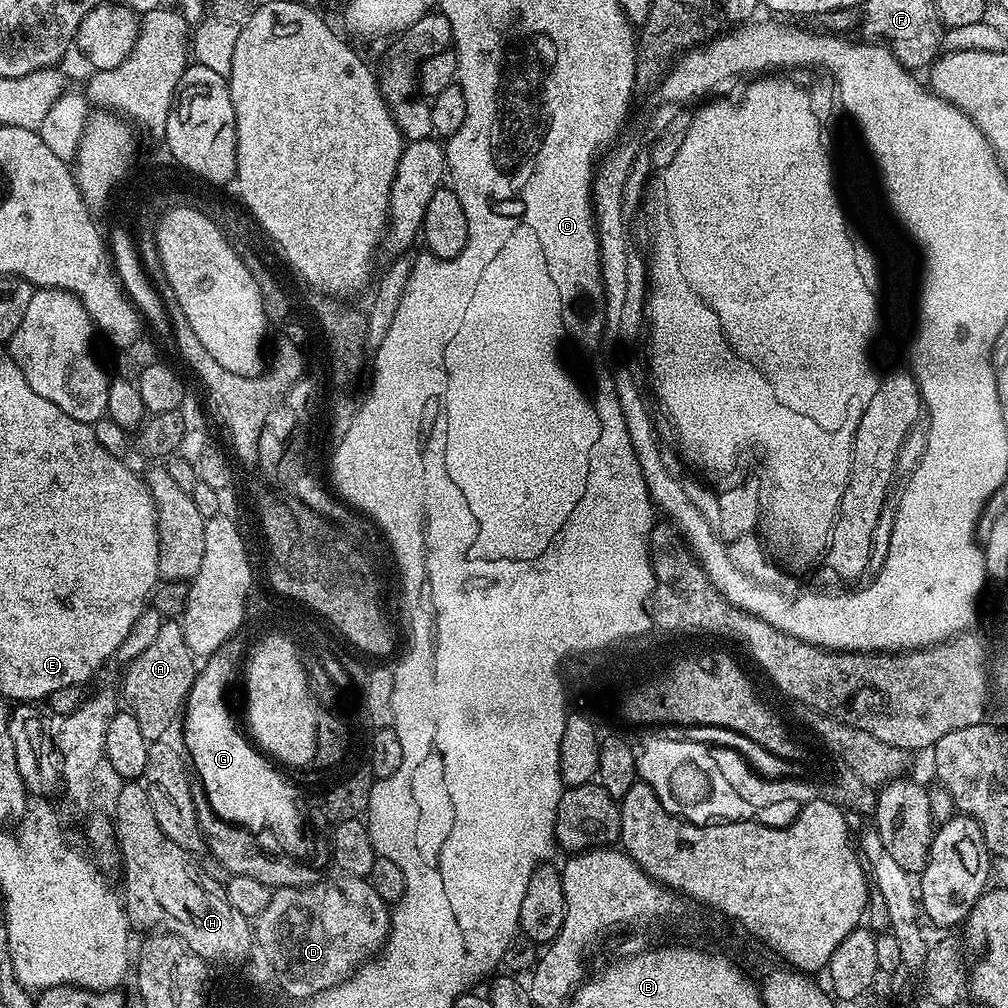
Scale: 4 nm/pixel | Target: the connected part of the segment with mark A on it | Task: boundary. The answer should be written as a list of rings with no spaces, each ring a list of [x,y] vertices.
[[[168,618],[161,623],[158,635],[154,637],[152,643],[145,652],[138,654],[138,658],[134,658],[129,662],[124,671],[124,692],[122,688],[122,700],[126,703],[127,711],[134,714],[134,718],[138,718],[138,726],[142,729],[142,734],[149,740],[163,740],[169,734],[172,723],[181,719],[184,706],[188,703],[188,692],[192,688],[192,679],[196,677],[198,671],[197,661],[192,655],[190,646],[186,646],[186,638],[184,637],[183,627],[175,619]]]

